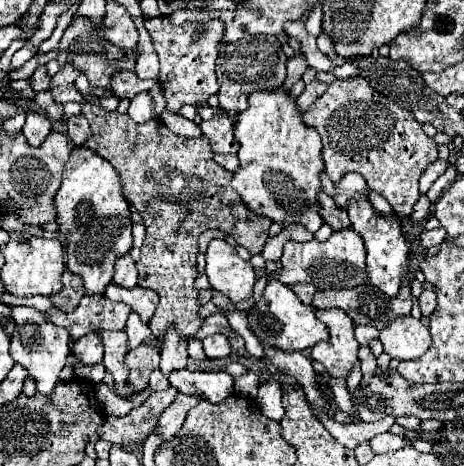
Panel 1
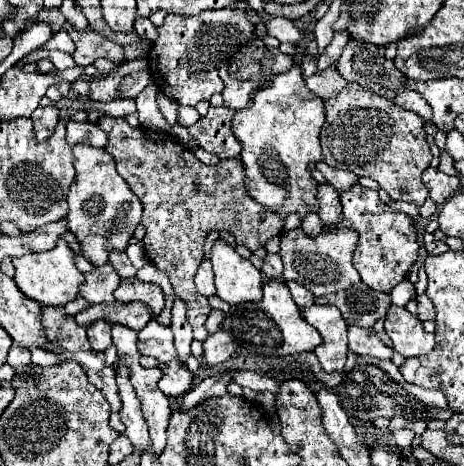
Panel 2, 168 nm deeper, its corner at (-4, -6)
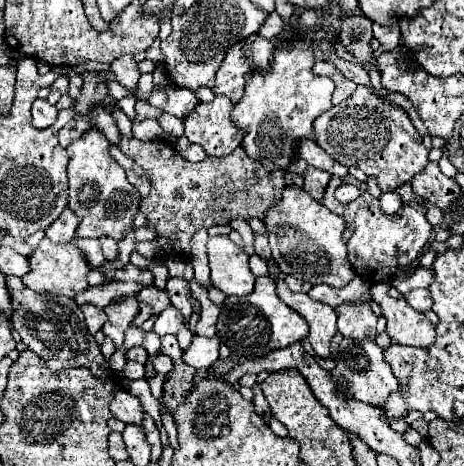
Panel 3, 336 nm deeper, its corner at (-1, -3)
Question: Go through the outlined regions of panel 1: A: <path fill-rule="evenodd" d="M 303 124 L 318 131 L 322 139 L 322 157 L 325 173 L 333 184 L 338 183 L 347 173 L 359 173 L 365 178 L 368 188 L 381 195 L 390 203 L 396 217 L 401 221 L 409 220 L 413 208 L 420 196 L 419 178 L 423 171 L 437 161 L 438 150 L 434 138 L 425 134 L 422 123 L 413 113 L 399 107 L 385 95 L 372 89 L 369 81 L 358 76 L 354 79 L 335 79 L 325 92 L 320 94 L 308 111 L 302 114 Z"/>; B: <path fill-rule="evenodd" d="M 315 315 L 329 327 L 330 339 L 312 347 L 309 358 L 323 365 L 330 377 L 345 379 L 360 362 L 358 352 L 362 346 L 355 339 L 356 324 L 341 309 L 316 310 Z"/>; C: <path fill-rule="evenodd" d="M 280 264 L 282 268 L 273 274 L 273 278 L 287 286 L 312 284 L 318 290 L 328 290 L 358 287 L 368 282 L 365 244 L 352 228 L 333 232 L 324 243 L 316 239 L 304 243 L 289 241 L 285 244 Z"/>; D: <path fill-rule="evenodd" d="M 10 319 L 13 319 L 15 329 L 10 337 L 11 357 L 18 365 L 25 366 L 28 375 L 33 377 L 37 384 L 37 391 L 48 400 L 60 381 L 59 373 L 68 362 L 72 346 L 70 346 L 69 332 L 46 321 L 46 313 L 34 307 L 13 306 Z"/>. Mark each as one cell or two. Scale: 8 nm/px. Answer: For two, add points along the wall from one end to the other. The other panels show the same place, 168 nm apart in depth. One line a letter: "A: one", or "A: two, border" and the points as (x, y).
A: one
B: one
C: one
D: one

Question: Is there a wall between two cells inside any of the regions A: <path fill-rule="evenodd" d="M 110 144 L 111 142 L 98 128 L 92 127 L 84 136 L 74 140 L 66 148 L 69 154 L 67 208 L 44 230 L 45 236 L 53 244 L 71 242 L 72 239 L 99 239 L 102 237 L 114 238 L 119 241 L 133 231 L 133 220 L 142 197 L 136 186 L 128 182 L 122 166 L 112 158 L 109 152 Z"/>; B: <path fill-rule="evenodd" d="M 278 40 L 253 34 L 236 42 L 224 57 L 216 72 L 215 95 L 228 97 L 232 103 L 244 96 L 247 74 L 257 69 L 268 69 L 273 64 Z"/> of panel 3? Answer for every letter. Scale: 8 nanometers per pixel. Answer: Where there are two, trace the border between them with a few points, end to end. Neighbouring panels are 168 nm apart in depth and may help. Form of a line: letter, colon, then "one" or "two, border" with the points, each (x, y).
A: two, border (67, 208), (78, 217), (78, 223), (74, 230), (75, 238)
B: one

